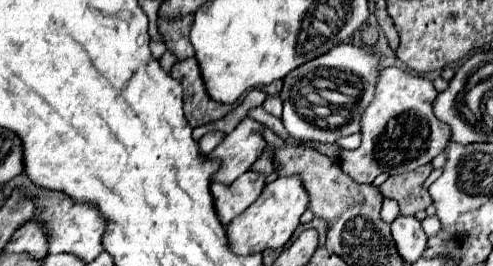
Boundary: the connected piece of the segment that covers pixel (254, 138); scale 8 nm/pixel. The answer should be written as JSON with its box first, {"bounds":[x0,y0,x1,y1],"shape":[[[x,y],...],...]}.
{"bounds":[212,117,266,185],"shape":[[[246,117],[214,151],[212,157],[222,159],[222,167],[214,175],[214,181],[232,185],[242,173],[246,173],[252,163],[260,157],[266,147],[266,139],[262,135],[264,125],[254,125],[250,117]]]}

